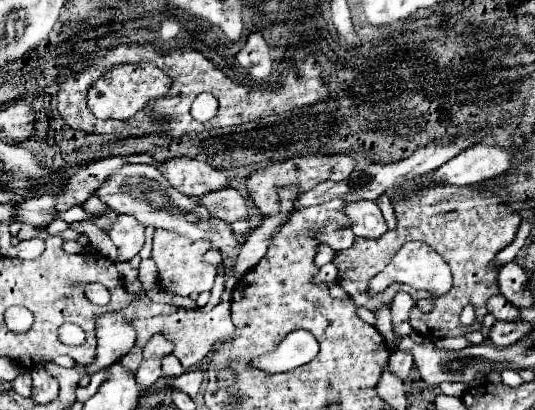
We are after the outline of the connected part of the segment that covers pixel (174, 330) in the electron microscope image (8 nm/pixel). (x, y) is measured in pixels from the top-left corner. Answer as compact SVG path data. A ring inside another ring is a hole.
M225 291L221 295L221 301L215 309L211 309L209 313L197 313L191 309L179 309L179 313L171 313L163 317L163 329L147 329L147 327L137 327L137 345L145 345L155 333L163 333L167 339L171 339L175 343L173 355L179 357L181 365L187 369L195 363L199 363L205 355L213 353L215 343L227 341L235 337L235 325L231 323L231 291Z

